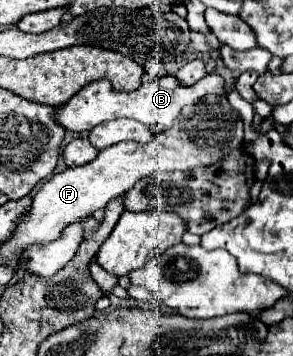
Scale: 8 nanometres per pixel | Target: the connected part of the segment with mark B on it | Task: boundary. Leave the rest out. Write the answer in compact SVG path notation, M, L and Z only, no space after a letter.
M210 73L190 87L178 85L174 75L164 75L160 79L148 79L146 77L146 79L142 79L142 85L136 91L130 91L130 93L116 93L116 91L112 91L112 85L108 85L108 81L102 79L102 81L94 81L94 83L86 85L66 105L58 107L56 119L58 119L60 125L64 125L66 129L76 131L76 133L90 131L98 123L104 123L104 121L110 121L110 119L120 119L120 117L136 119L136 121L140 121L148 127L160 123L168 129L172 125L172 121L180 115L182 107L196 105L206 95L226 95L226 83L220 75Z

